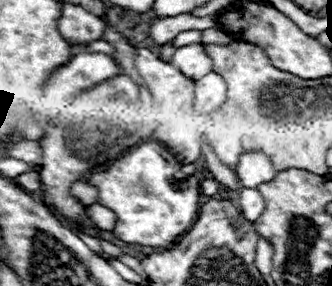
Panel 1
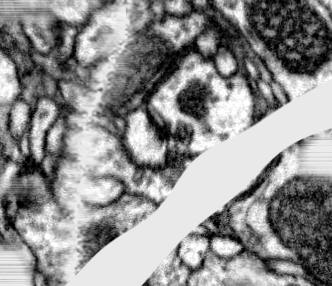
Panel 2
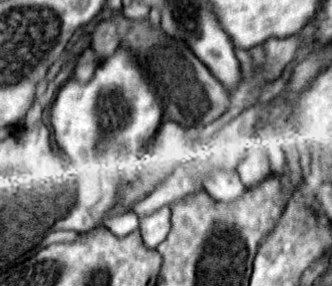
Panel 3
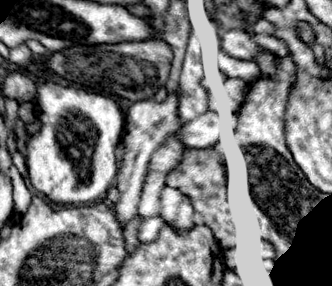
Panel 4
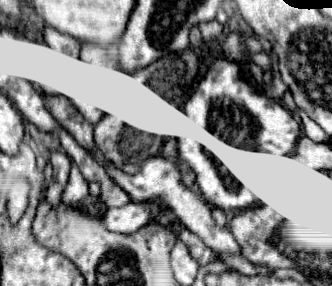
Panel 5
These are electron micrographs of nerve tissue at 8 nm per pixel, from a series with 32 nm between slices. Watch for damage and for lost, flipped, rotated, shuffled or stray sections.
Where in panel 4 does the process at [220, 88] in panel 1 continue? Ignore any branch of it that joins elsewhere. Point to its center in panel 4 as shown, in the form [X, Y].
[206, 130]

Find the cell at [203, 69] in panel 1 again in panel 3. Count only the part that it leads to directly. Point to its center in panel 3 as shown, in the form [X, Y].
[256, 166]

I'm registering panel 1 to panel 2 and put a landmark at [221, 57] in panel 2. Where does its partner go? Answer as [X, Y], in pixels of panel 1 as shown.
[91, 208]

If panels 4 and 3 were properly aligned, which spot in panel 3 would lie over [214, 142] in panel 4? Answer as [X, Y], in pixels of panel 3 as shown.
[220, 198]

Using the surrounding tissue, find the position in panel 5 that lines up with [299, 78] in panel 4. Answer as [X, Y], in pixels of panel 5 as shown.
[38, 237]

